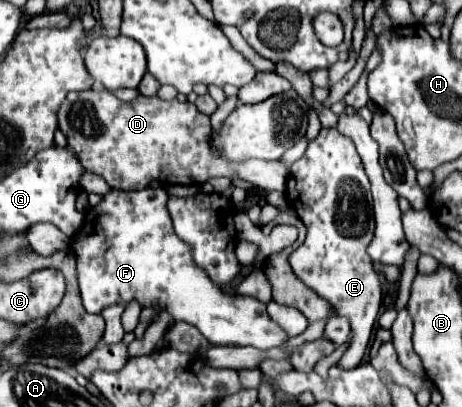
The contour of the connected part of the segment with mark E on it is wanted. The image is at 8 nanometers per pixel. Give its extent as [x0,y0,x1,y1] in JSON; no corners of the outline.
[286,127,382,369]

